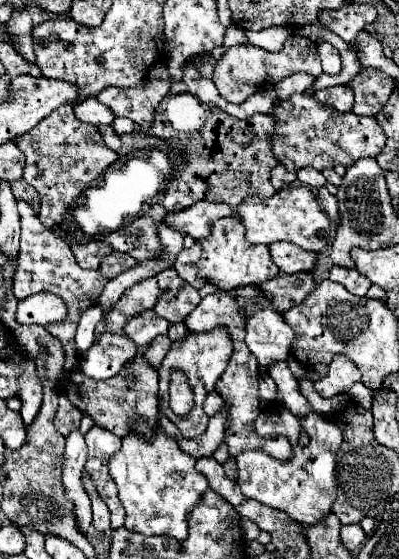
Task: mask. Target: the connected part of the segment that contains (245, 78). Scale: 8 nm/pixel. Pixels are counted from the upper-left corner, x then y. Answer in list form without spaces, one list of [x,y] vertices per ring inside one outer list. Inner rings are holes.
[[[299,34],[289,36],[279,52],[267,52],[267,50],[263,50],[259,46],[253,46],[253,44],[229,48],[215,66],[213,82],[219,90],[219,94],[227,102],[241,104],[247,96],[255,94],[255,90],[263,88],[265,83],[276,84],[281,82],[283,78],[295,74],[295,72],[307,72],[307,74],[313,74],[315,78],[321,76],[321,62],[319,62],[319,52],[317,52],[317,42],[313,42],[305,36],[299,36]]]

